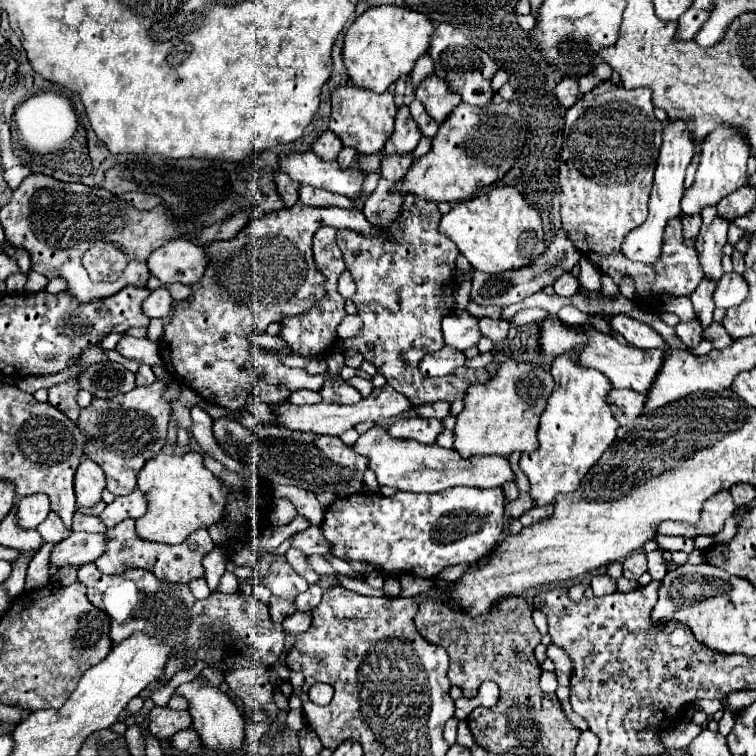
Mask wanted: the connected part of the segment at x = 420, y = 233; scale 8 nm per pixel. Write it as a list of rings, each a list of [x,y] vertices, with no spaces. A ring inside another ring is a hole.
[[[408,195],[402,203],[400,217],[392,225],[378,225],[388,231],[388,239],[364,237],[350,229],[340,229],[336,233],[336,243],[344,255],[346,269],[352,273],[358,287],[352,301],[364,321],[362,333],[346,339],[342,347],[344,351],[360,351],[364,359],[386,377],[388,385],[398,393],[408,395],[412,405],[434,401],[452,403],[464,399],[470,385],[488,383],[492,379],[488,369],[458,367],[446,377],[424,377],[418,369],[424,355],[444,347],[440,323],[454,309],[454,269],[458,249],[446,235],[438,233],[440,217],[436,203]],[[368,343],[374,345],[372,351],[368,351]]]

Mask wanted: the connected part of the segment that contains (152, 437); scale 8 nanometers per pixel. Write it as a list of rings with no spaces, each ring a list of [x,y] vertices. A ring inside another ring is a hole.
[[[156,381],[146,387],[134,387],[130,393],[116,395],[114,399],[92,399],[92,403],[80,411],[78,427],[90,439],[84,445],[84,455],[102,467],[106,489],[114,495],[132,493],[144,461],[156,457],[166,445],[166,429],[172,409],[170,403],[162,399],[164,389],[166,385]]]

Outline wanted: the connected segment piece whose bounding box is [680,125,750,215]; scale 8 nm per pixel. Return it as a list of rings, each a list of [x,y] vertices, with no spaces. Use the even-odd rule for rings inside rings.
[[[720,125],[708,137],[708,141],[702,143],[702,161],[700,161],[700,167],[696,171],[694,185],[684,191],[684,197],[680,201],[682,213],[684,215],[696,215],[704,207],[718,205],[718,201],[722,197],[726,197],[728,193],[740,189],[740,185],[744,185],[748,181],[748,175],[746,175],[746,159],[748,159],[748,155],[750,155],[748,145],[742,139],[742,135],[738,133],[738,129],[732,129],[730,125]]]

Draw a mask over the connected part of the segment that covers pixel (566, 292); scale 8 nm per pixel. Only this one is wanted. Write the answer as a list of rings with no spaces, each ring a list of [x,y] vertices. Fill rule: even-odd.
[[[564,273],[564,277],[558,277],[554,283],[554,291],[562,297],[572,297],[578,293],[578,279],[574,273]]]

